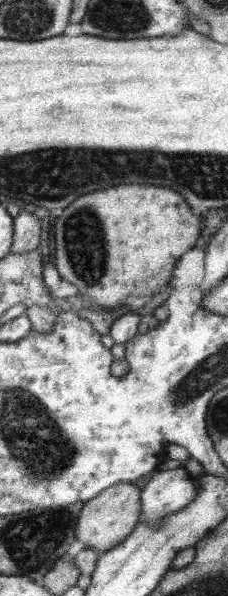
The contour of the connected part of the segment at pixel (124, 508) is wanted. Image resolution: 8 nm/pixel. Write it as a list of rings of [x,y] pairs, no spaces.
[[[120,482],[88,501],[78,520],[77,539],[86,547],[100,550],[102,553],[126,541],[126,538],[141,524],[142,492],[143,489],[137,487],[135,482]]]

